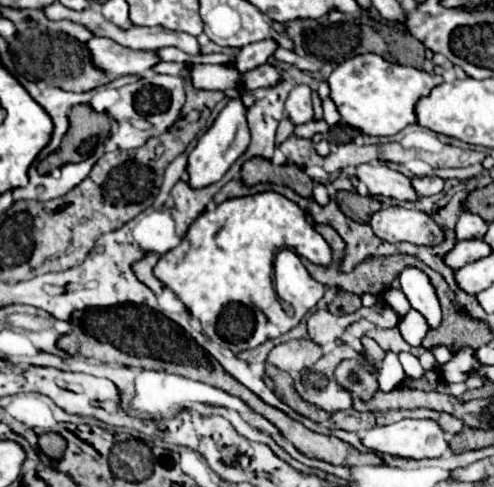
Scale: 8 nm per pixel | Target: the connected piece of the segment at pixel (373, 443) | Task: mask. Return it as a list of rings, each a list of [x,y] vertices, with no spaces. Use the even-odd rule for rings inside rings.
[[[403,419],[403,421],[391,423],[391,425],[373,427],[373,429],[365,431],[361,441],[363,441],[363,445],[367,445],[373,451],[389,453],[389,455],[399,455],[399,457],[411,457],[411,459],[441,457],[443,453],[447,453],[451,449],[445,431],[433,419]]]

